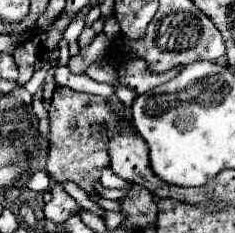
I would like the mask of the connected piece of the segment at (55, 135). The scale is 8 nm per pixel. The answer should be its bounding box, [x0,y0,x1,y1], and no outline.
[48,87,118,195]

